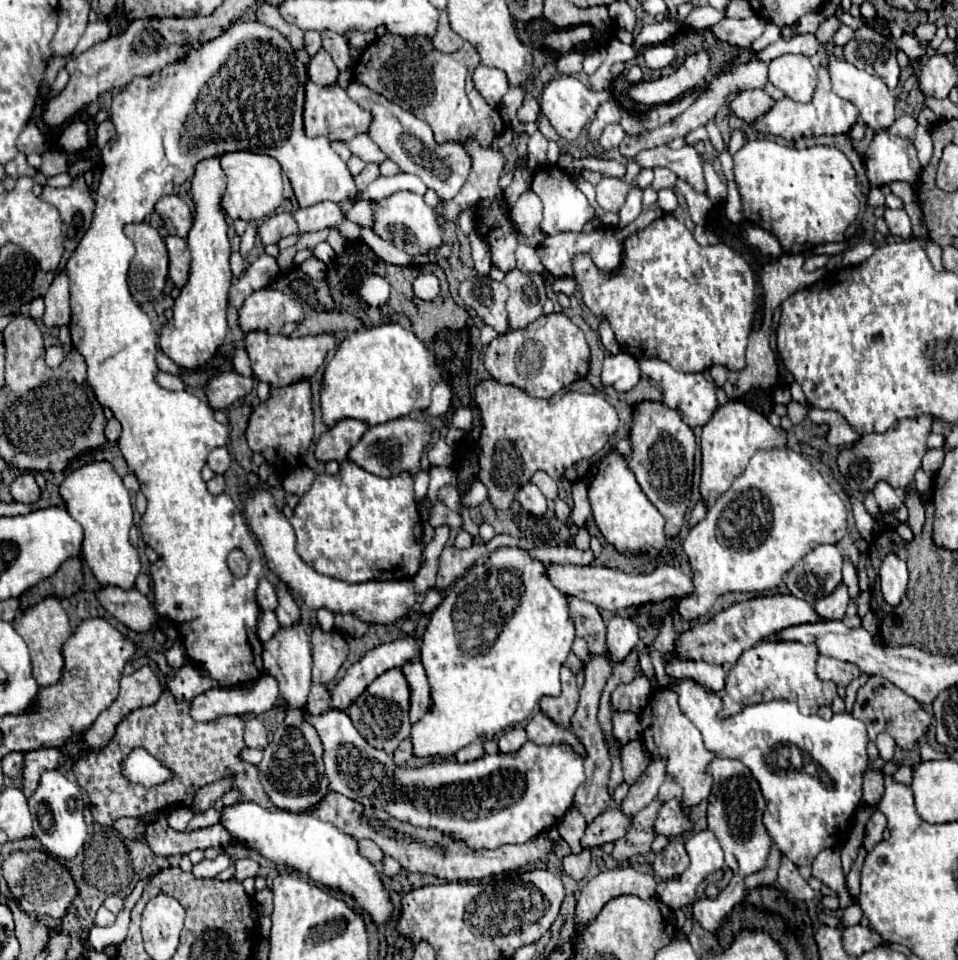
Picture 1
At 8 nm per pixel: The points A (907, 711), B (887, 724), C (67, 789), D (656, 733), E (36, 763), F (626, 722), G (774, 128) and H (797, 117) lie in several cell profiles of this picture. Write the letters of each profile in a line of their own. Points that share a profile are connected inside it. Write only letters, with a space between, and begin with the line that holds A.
A B
C
D
E
F
G H

